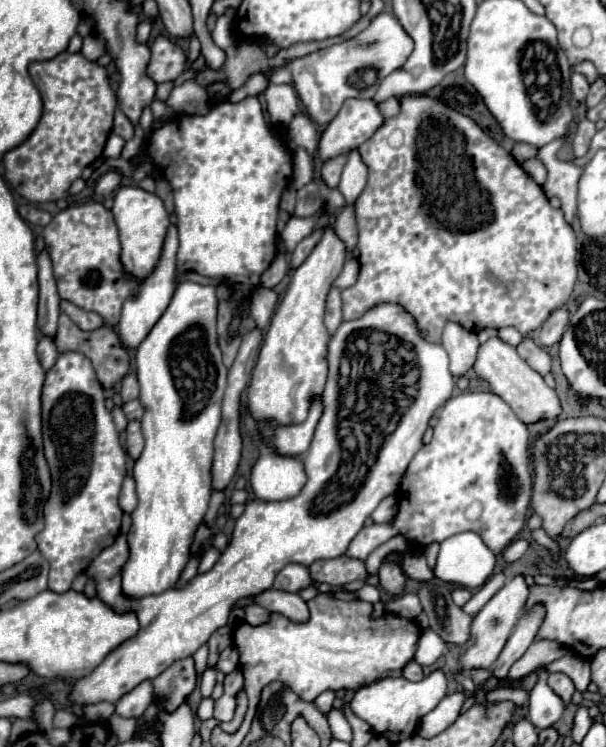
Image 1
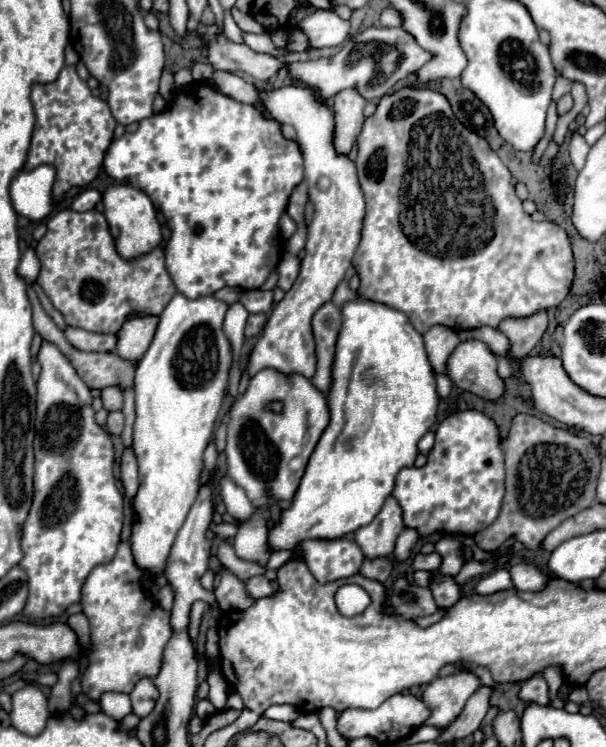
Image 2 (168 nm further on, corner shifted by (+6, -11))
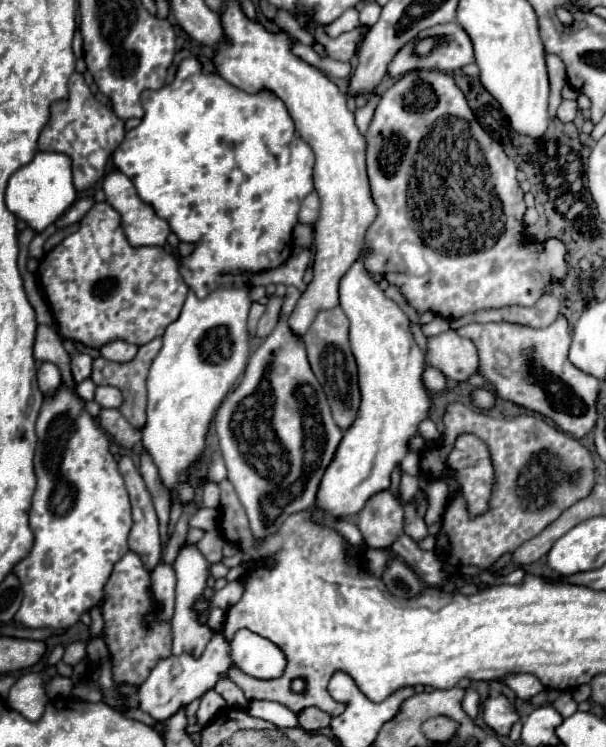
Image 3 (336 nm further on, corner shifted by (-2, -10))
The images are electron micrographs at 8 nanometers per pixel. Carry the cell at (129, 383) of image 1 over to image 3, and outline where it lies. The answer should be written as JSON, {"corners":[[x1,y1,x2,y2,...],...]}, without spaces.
{"corners":[[97,387,95,389,95,401,105,407,119,407,123,403,121,391,117,387]]}

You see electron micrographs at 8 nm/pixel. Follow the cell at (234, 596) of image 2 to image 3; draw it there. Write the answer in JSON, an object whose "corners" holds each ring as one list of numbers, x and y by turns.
{"corners":[[207,531,205,535,203,535,203,539,197,543,197,547,199,547,199,551,203,553,203,557,209,561,209,563,217,563,217,561,221,561,221,549,223,549,223,545,225,545,225,541,223,541,223,537,217,533,217,531]]}

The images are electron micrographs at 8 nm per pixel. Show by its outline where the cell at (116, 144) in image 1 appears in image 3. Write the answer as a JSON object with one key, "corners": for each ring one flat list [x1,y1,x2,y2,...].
{"corners":[[187,57,179,63,177,75,169,85,163,85,159,91,143,91,141,103,143,103,145,115,135,129,127,131,123,143,113,153,113,161,115,161,115,167,133,181,143,203,151,205,161,219,167,219,167,223,175,235,187,235,187,243,195,245,195,251,189,257,179,259,179,271,181,271,187,287,193,289,195,295,207,297,215,287,239,285,239,283,243,285,249,273,267,271,267,269,273,269,273,267,279,267,281,263,285,263,293,251,291,233,293,233,293,227,297,225,299,205,313,191,313,163,315,163,311,147,295,135,295,125,293,125,293,119,291,119,285,103,267,89,261,89,257,93,245,93,245,91,229,85,217,73,205,73,201,67,201,61,195,57]]}

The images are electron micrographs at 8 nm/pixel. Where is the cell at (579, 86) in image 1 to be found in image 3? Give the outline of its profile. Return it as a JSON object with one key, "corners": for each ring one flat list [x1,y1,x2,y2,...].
{"corners":[[563,101,557,109,557,119,561,123,571,123,577,115,577,103,575,101]]}

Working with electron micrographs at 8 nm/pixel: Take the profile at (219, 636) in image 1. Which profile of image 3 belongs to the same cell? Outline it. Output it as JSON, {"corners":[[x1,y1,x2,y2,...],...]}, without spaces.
{"corners":[[207,691,207,693,201,697,201,705,199,705,197,713,195,713,197,725,201,725,201,727,209,725,209,723,215,719,215,715,217,715,219,711,223,711,225,707,227,707,227,703,225,703,225,699,223,699,219,693]]}

